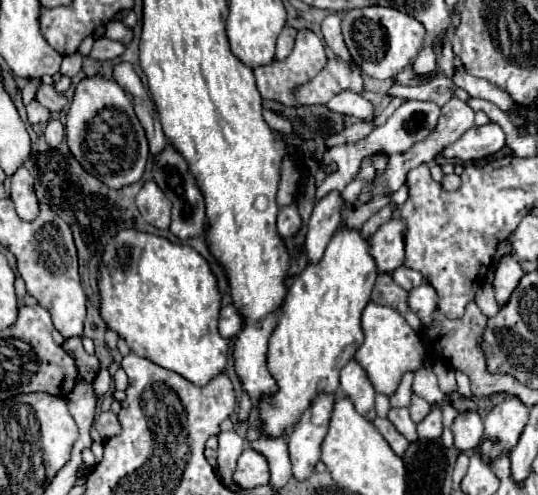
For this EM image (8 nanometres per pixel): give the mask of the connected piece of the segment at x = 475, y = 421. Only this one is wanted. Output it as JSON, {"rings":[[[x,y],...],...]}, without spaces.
{"rings":[[[477,411],[459,413],[457,419],[451,423],[451,433],[455,437],[455,447],[459,451],[471,451],[477,447],[483,435],[483,421]]]}

